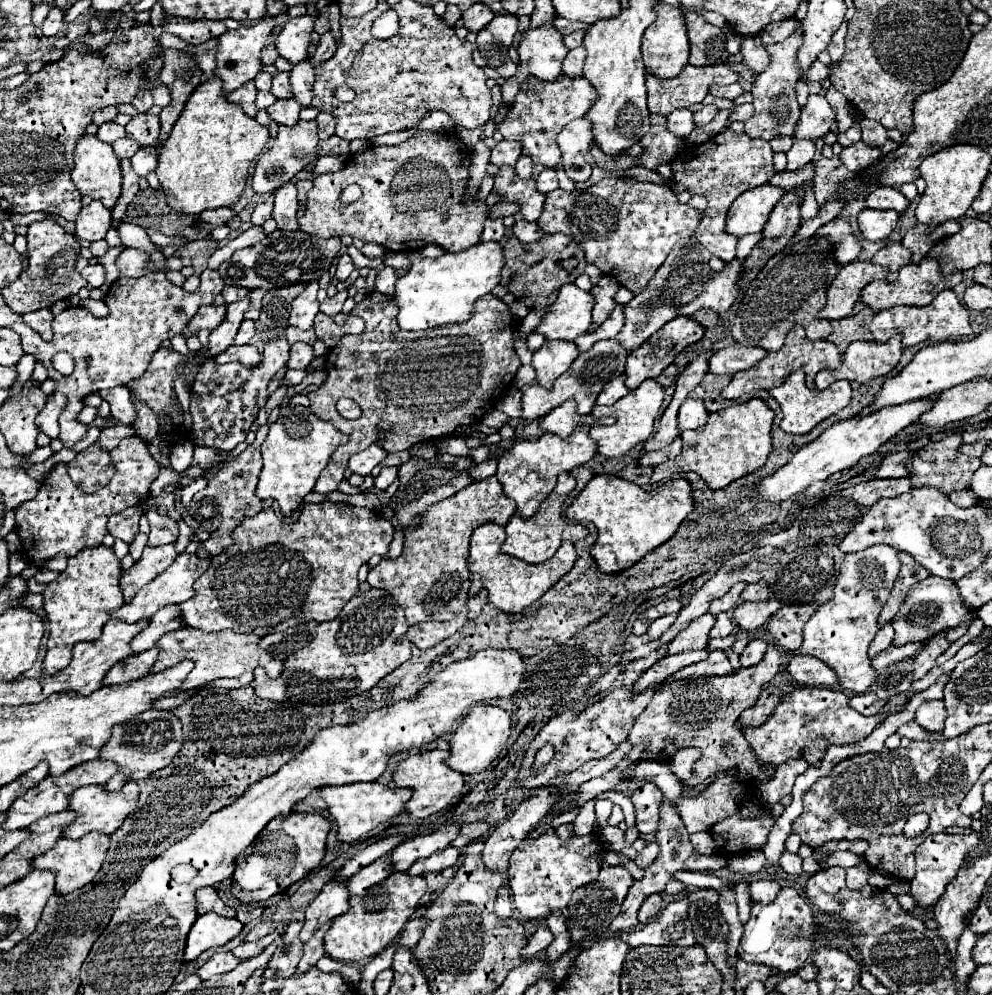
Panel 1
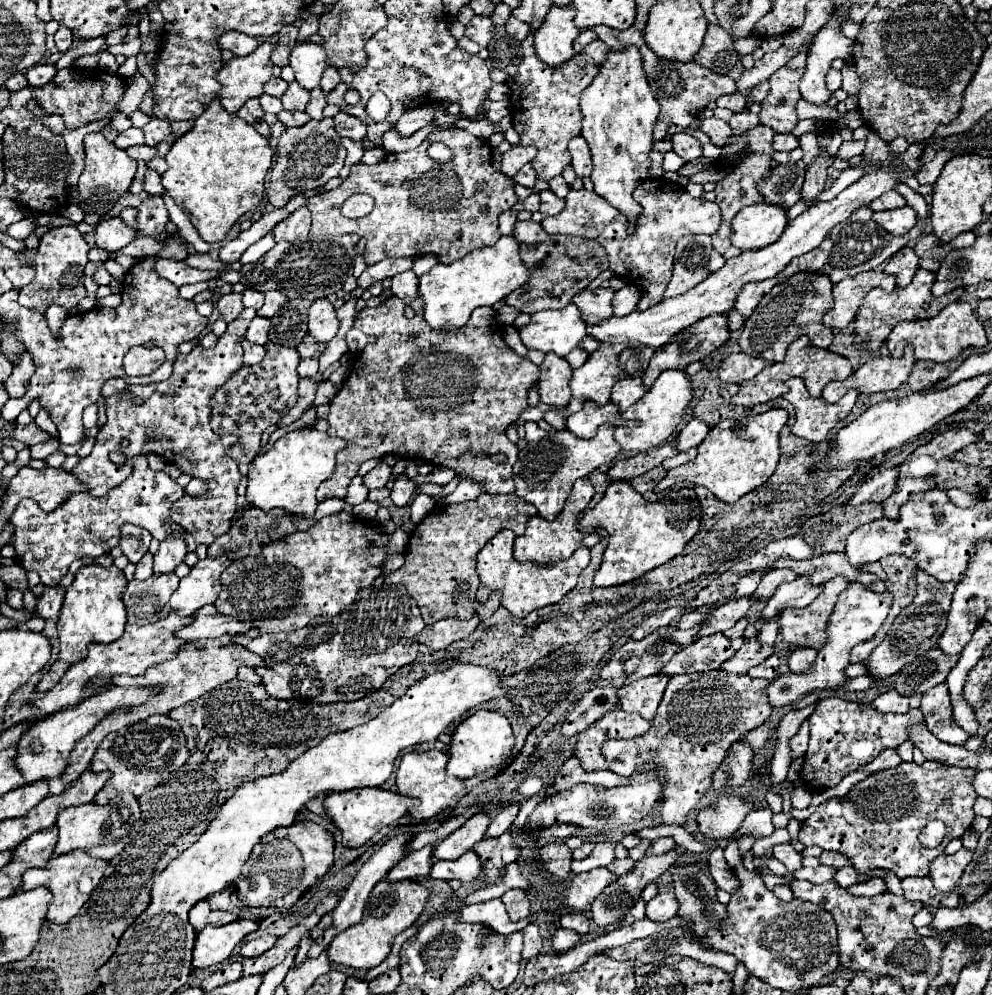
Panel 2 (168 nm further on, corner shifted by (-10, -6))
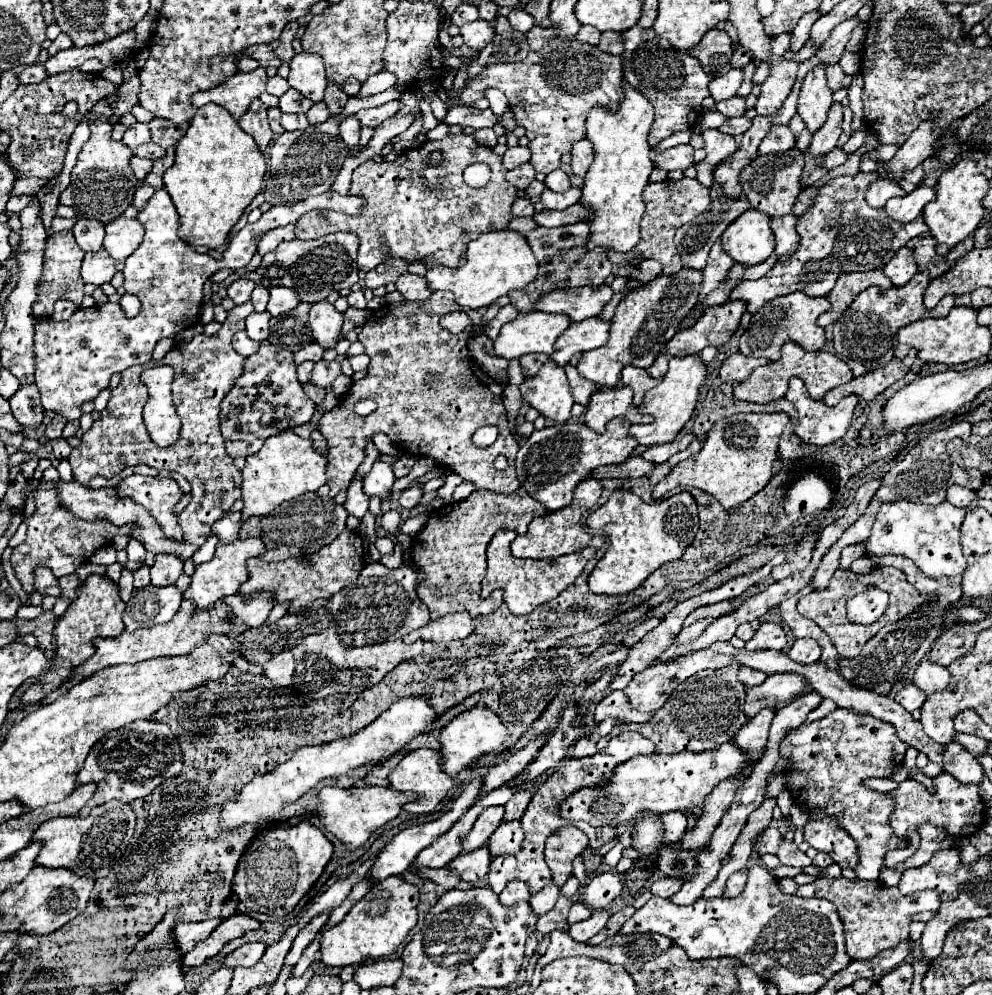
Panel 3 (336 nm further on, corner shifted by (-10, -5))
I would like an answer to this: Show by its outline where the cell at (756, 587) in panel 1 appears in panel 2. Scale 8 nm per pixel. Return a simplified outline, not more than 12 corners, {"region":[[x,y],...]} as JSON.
{"region":[[772,569],[766,573],[754,593],[768,599],[784,581],[798,575],[792,569]]}

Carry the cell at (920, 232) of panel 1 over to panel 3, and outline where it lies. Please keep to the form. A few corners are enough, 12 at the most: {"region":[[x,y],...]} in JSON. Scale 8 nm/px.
{"region":[[932,236],[918,240],[914,260],[930,278],[942,276],[958,258],[974,248],[968,236],[948,254],[936,252]]}

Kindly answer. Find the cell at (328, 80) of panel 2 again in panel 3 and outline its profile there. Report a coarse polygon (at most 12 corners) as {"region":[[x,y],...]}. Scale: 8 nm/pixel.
{"region":[[328,80],[324,102],[338,114],[348,102],[334,80]]}

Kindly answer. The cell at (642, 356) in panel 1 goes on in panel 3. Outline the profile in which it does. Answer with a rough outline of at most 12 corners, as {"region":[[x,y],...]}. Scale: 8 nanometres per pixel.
{"region":[[746,302],[708,308],[694,326],[676,332],[648,368],[666,374],[672,358],[718,348],[736,332]]}

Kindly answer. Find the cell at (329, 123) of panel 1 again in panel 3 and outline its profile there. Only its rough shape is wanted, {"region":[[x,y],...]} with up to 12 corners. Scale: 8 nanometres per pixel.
{"region":[[400,100],[360,110],[356,114],[360,126],[376,128],[394,116]]}

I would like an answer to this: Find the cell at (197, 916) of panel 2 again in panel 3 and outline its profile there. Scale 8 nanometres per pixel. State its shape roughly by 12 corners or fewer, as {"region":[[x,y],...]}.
{"region":[[222,918],[176,924],[180,954],[208,938]]}

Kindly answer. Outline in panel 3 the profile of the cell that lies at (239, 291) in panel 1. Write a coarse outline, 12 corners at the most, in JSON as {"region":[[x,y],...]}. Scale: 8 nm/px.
{"region":[[256,286],[252,304],[256,312],[264,312],[268,304],[268,290]]}

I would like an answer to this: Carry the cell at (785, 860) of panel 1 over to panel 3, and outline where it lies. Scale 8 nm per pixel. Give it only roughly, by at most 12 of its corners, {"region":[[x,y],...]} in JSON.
{"region":[[766,828],[758,838],[760,854],[778,854],[782,834]]}

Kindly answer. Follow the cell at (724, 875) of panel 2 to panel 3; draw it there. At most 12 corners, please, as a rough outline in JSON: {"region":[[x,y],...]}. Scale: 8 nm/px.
{"region":[[748,870],[734,872],[728,878],[726,898],[734,898],[746,886]]}

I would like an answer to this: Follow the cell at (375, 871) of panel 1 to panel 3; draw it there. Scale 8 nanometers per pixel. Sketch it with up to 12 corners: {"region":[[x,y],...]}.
{"region":[[468,812],[426,846],[420,868],[444,868],[460,854],[460,836],[470,832],[480,814]]}

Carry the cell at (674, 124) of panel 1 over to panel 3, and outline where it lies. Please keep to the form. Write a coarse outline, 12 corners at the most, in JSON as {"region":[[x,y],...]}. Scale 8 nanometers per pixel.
{"region":[[690,144],[652,154],[652,162],[666,172],[692,164]]}

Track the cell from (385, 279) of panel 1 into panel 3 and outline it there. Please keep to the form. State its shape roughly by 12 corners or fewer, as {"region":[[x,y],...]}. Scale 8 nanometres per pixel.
{"region":[[404,272],[396,288],[410,302],[426,300],[432,290],[422,276]]}

